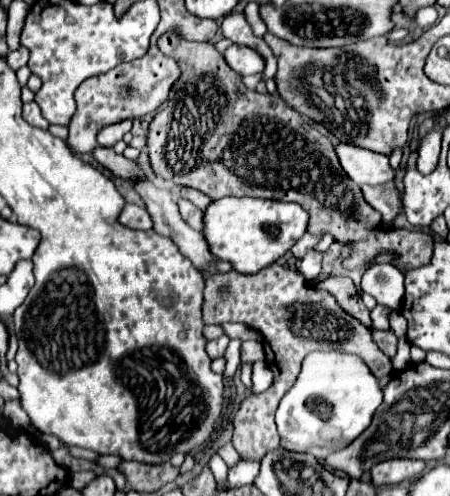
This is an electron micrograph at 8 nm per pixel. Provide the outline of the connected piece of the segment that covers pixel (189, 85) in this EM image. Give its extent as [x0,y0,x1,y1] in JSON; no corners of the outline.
[147,35,433,271]

